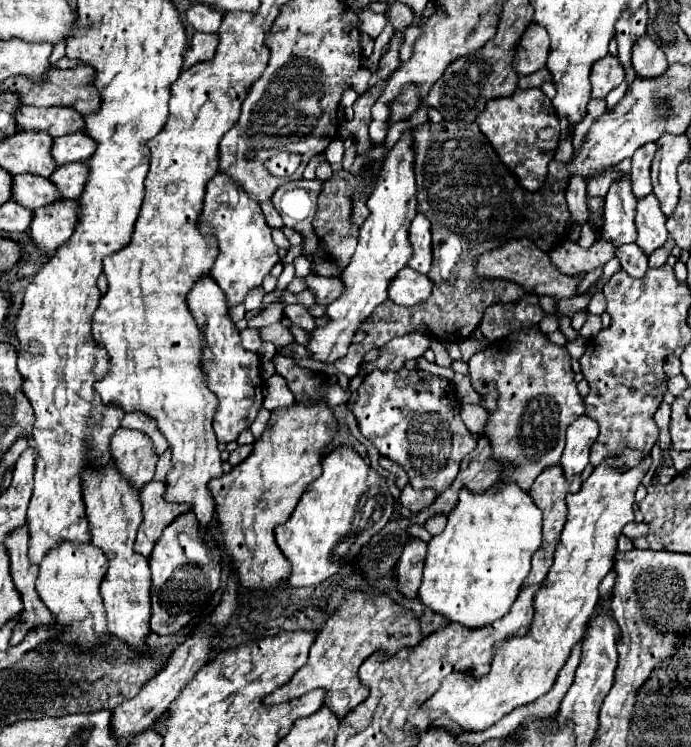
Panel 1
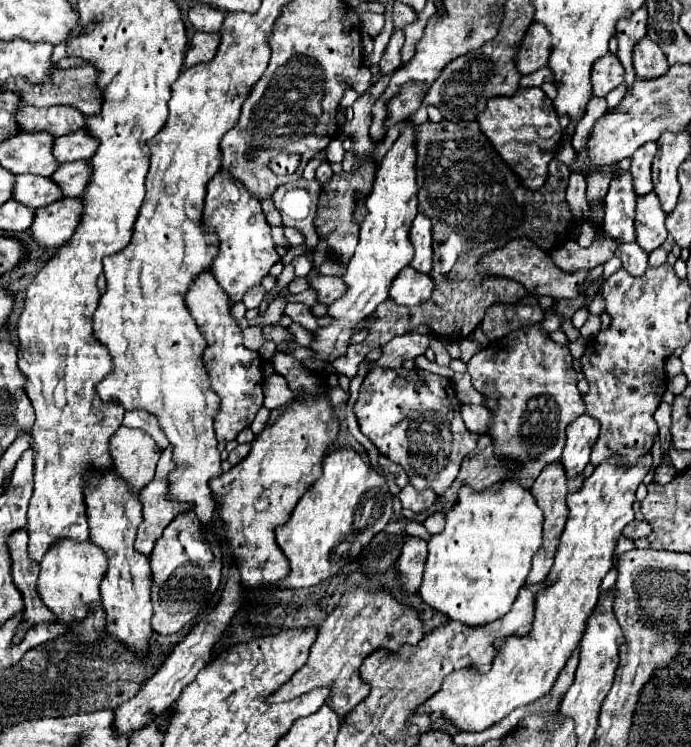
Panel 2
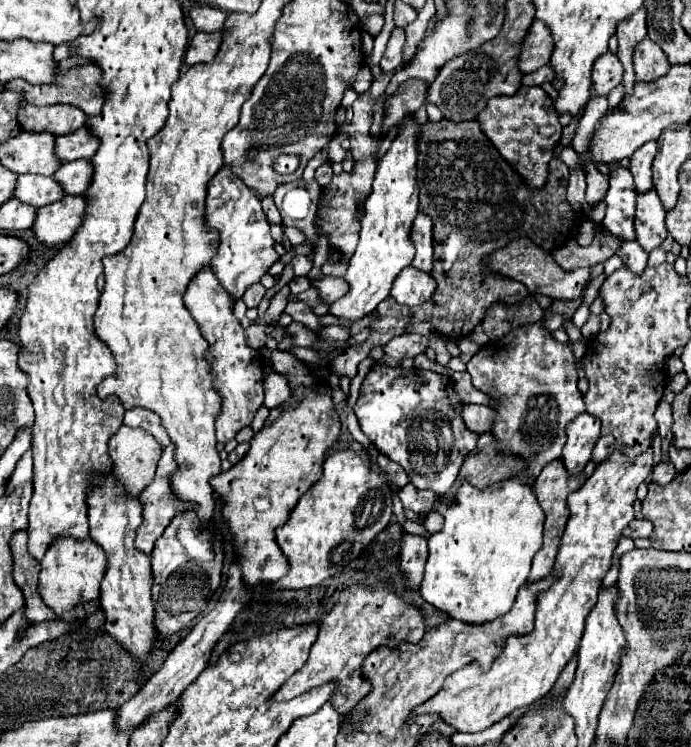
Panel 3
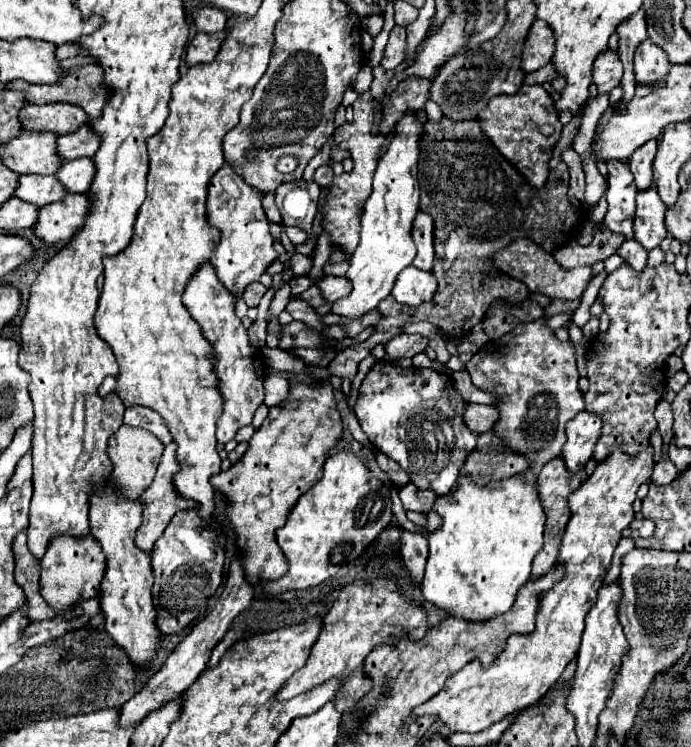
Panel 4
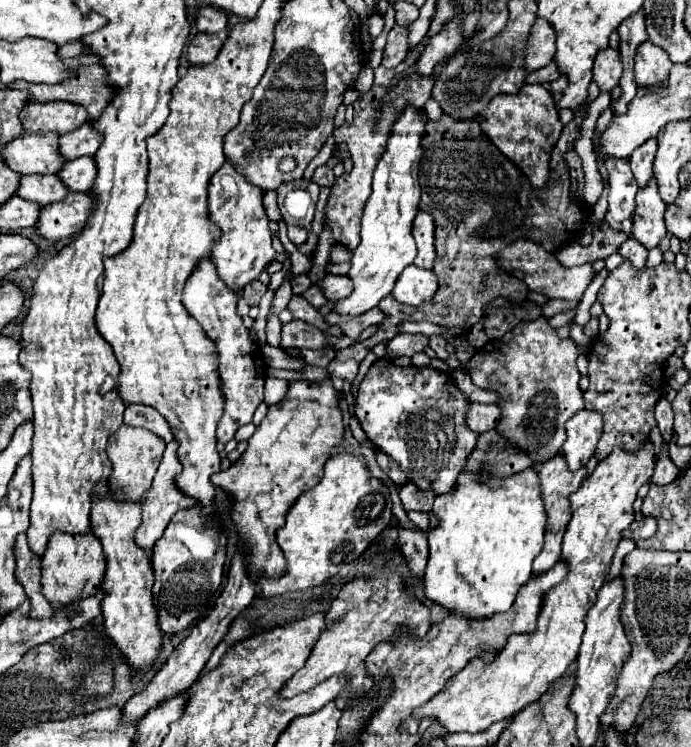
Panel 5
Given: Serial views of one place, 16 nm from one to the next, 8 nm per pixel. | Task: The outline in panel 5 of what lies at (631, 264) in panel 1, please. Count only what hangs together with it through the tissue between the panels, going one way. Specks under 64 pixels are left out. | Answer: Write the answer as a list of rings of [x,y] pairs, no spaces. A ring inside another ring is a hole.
[[[634,238],[626,240],[626,242],[618,248],[618,252],[620,252],[620,254],[622,254],[622,258],[624,258],[624,260],[628,260],[636,270],[642,270],[642,268],[646,266],[648,250],[644,250],[644,246],[642,246],[642,244],[638,244],[638,240],[634,240]]]

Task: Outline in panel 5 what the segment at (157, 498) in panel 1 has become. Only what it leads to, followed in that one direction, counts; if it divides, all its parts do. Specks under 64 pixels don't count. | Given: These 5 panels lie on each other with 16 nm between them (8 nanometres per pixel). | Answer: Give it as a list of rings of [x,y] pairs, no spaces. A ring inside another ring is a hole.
[[[170,442],[164,450],[164,456],[160,460],[160,466],[158,466],[158,472],[154,476],[154,482],[150,486],[148,492],[144,492],[144,500],[140,500],[142,504],[142,524],[140,528],[136,530],[136,544],[142,548],[142,550],[150,550],[154,546],[154,542],[162,536],[162,532],[166,530],[170,518],[178,512],[178,510],[184,510],[184,508],[192,508],[196,506],[198,502],[192,500],[192,498],[186,498],[174,484],[174,476],[180,474],[180,460],[176,456],[176,450],[178,450],[178,444],[176,442]]]

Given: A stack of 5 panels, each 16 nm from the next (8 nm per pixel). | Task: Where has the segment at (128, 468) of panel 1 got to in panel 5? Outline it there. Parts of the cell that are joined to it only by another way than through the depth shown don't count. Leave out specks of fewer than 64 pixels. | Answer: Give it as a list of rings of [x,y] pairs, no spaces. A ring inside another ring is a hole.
[[[120,426],[116,434],[110,436],[108,440],[108,458],[112,462],[112,474],[110,474],[110,490],[114,492],[114,496],[118,500],[132,500],[132,502],[140,502],[142,494],[150,488],[156,468],[160,464],[162,452],[164,452],[164,442],[154,436],[152,432],[144,430],[144,428],[134,428],[134,426]]]

